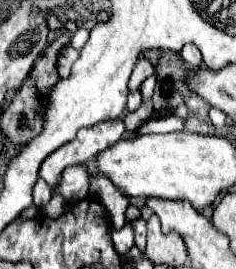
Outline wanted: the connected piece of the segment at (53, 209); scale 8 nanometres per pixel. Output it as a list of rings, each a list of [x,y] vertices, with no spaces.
[[[52,195],[52,201],[42,209],[42,215],[48,217],[48,219],[58,219],[60,213],[64,213],[64,209],[66,209],[64,201],[60,201],[60,197]]]

